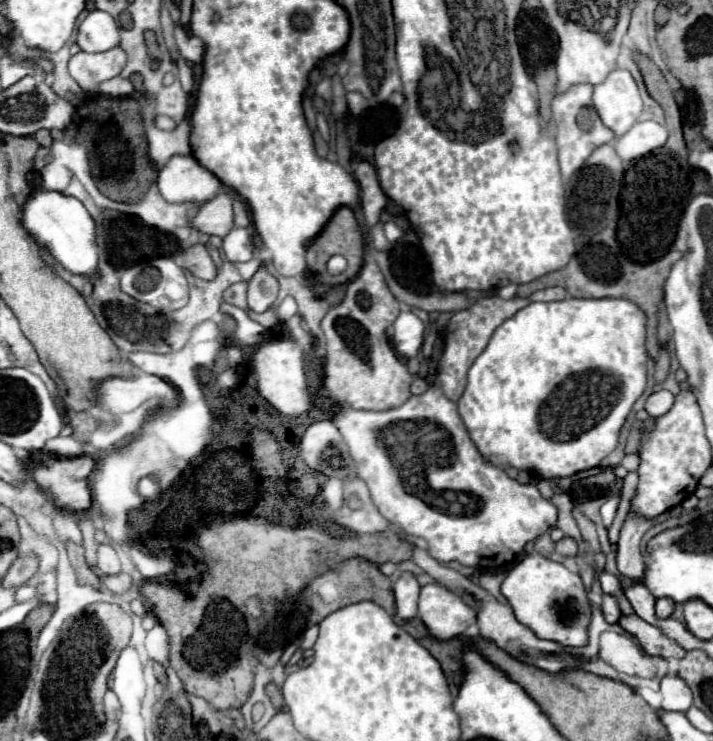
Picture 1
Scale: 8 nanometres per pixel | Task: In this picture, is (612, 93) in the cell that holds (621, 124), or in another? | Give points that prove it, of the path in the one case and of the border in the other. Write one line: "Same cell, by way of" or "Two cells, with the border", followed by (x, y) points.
Same cell, by way of (622, 123)

